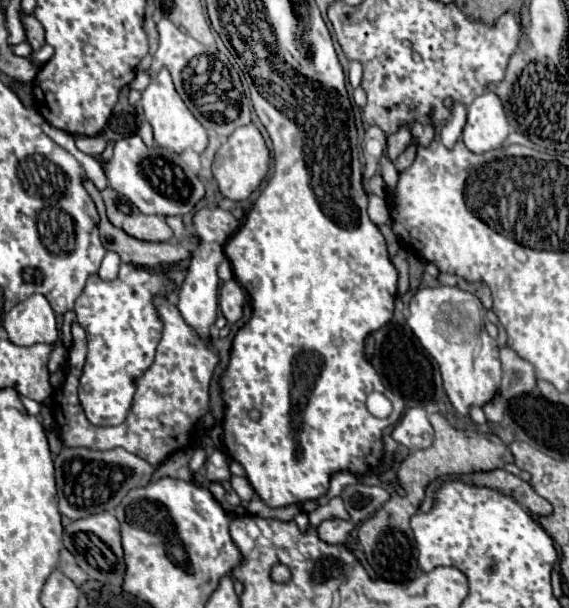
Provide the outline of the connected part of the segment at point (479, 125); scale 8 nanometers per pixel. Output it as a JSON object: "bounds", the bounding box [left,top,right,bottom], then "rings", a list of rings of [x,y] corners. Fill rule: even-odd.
{"bounds":[462,91,508,153],"rings":[[[486,91],[478,95],[468,107],[466,127],[462,131],[462,141],[474,153],[484,153],[502,147],[508,137],[508,119],[502,101],[496,93]]]}

